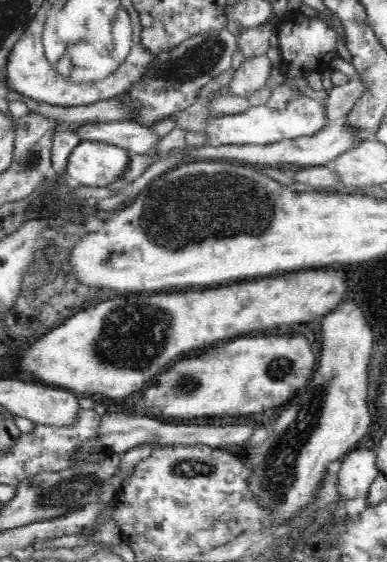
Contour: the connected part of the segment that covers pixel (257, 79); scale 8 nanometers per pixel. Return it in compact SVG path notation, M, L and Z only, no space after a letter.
M263 54L257 57L252 57L246 59L242 64L237 64L236 69L233 74L233 78L229 83L229 92L234 93L238 96L248 96L250 93L253 93L255 90L262 88L266 84L266 80L270 78L270 71L273 66L268 58L267 54Z

